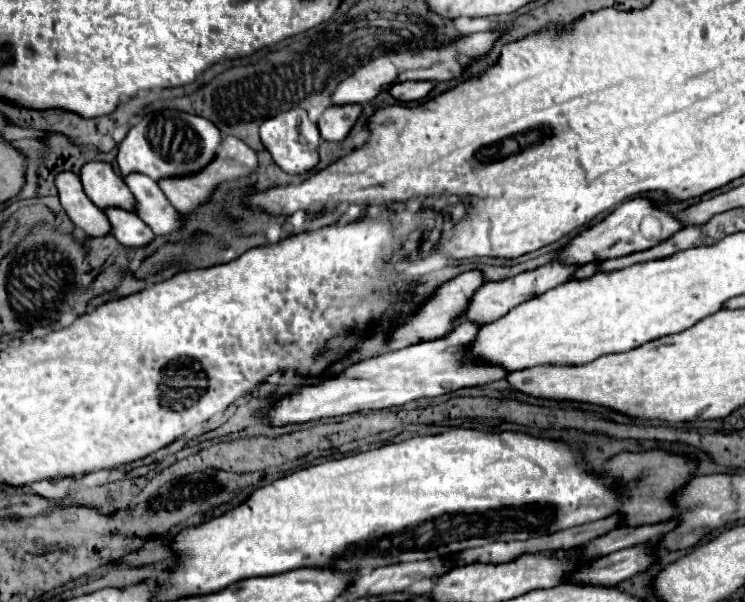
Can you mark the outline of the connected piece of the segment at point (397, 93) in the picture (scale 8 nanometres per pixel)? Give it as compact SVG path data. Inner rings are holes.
M404 81L404 83L396 83L388 89L388 93L392 97L399 97L397 100L402 103L418 102L426 98L430 93L432 85L428 81Z

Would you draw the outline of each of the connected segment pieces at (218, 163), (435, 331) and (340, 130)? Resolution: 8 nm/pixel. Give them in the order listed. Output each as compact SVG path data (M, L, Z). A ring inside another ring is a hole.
M226 135L224 137L224 143L222 143L222 149L220 149L220 155L208 165L204 167L204 171L200 171L200 175L188 175L188 179L168 179L168 183L158 183L160 189L164 191L164 195L170 199L170 203L180 211L180 213L194 213L196 209L204 207L214 189L224 183L224 181L232 181L232 179L240 179L240 177L248 177L250 173L254 173L258 169L258 155L254 149L250 149L244 141L232 137L232 135Z
M474 269L474 271L462 273L462 275L454 277L452 281L444 283L416 315L400 321L400 325L390 333L390 349L402 349L402 347L408 347L408 345L414 345L414 343L420 343L420 341L432 341L432 339L446 337L452 329L456 329L458 317L464 315L464 311L470 305L472 295L478 291L478 287L482 287L484 281L486 281L484 273Z
M344 105L344 107L328 107L318 121L318 129L324 141L342 143L352 127L356 125L358 117L362 113L360 105Z

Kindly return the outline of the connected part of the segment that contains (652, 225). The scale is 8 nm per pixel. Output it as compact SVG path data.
M648 197L628 199L614 213L610 213L604 221L596 223L594 227L582 231L578 237L574 237L570 247L566 247L558 255L558 259L562 259L564 263L586 265L594 259L606 261L606 259L622 257L622 255L628 255L628 253L634 253L634 251L644 251L648 247L654 247L660 241L674 235L676 231L680 231L682 227L684 227L684 223L680 219L676 219L674 213L660 211L660 205L656 201L652 201Z

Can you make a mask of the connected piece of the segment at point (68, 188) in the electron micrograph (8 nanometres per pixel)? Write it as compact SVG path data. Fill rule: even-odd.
M60 173L56 177L56 187L60 195L60 203L68 213L70 221L86 235L86 237L104 237L110 233L110 223L84 193L80 177L74 173Z

